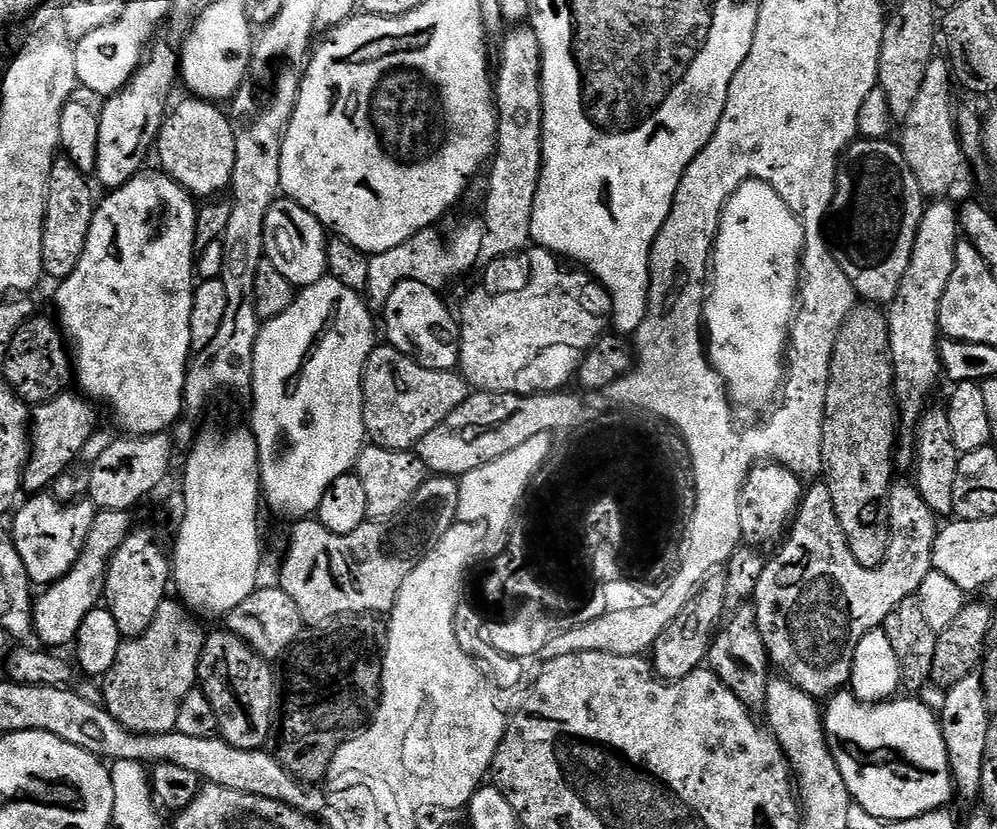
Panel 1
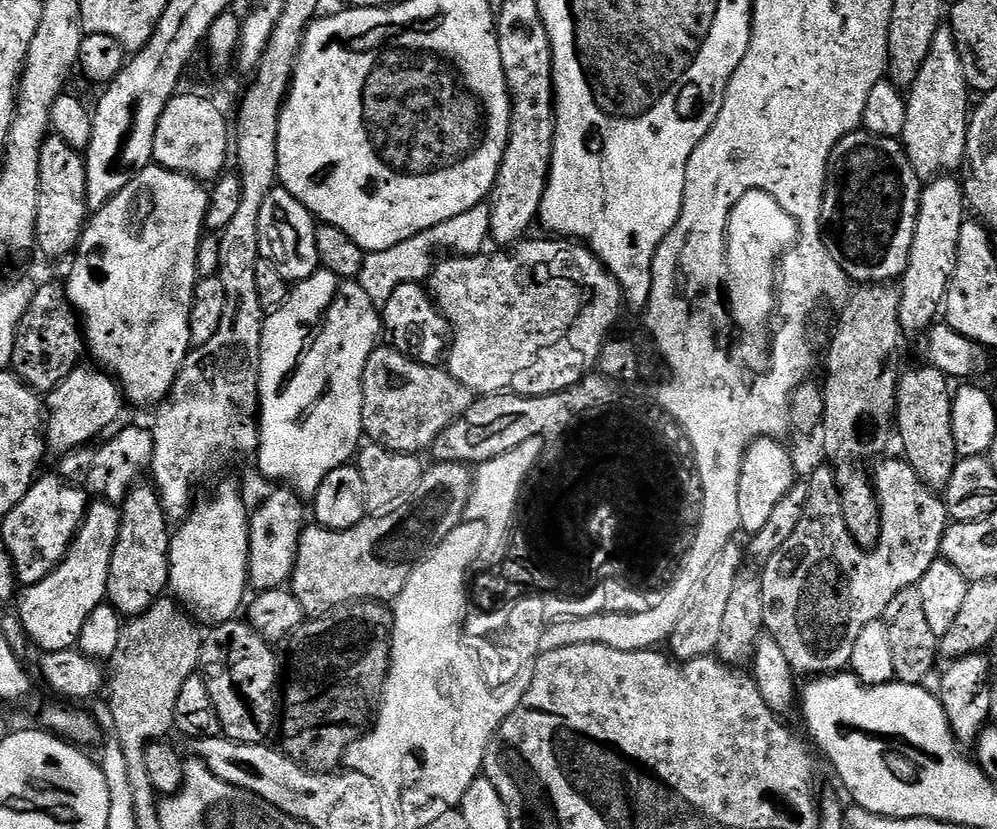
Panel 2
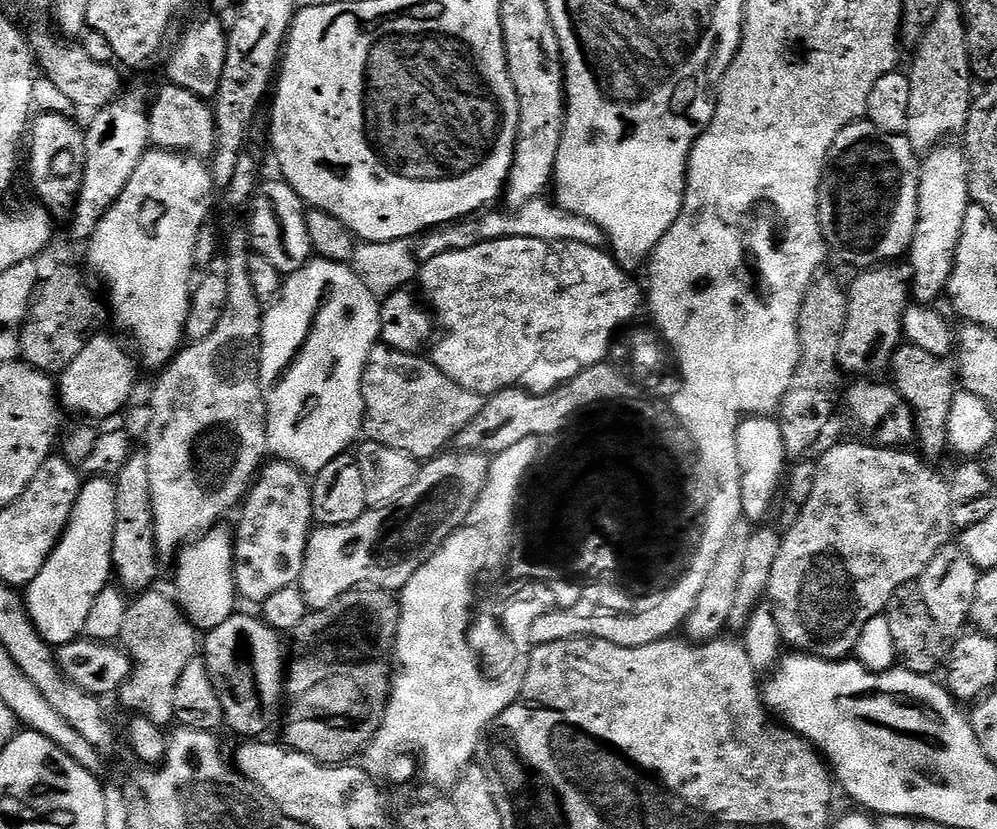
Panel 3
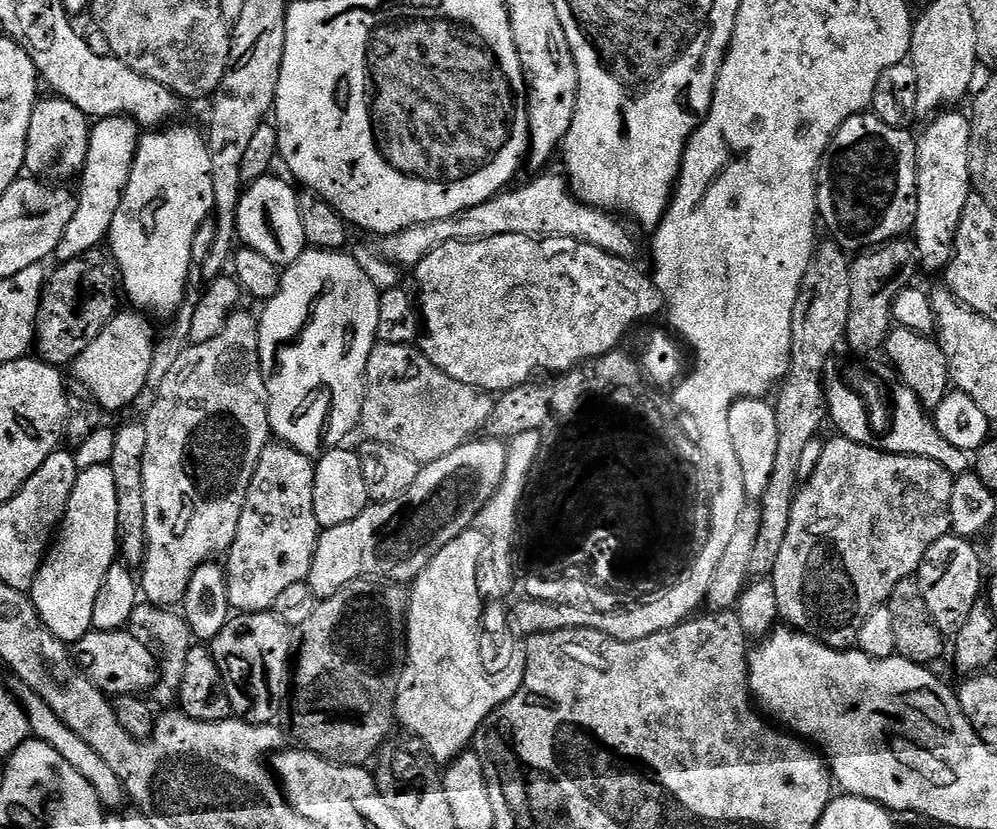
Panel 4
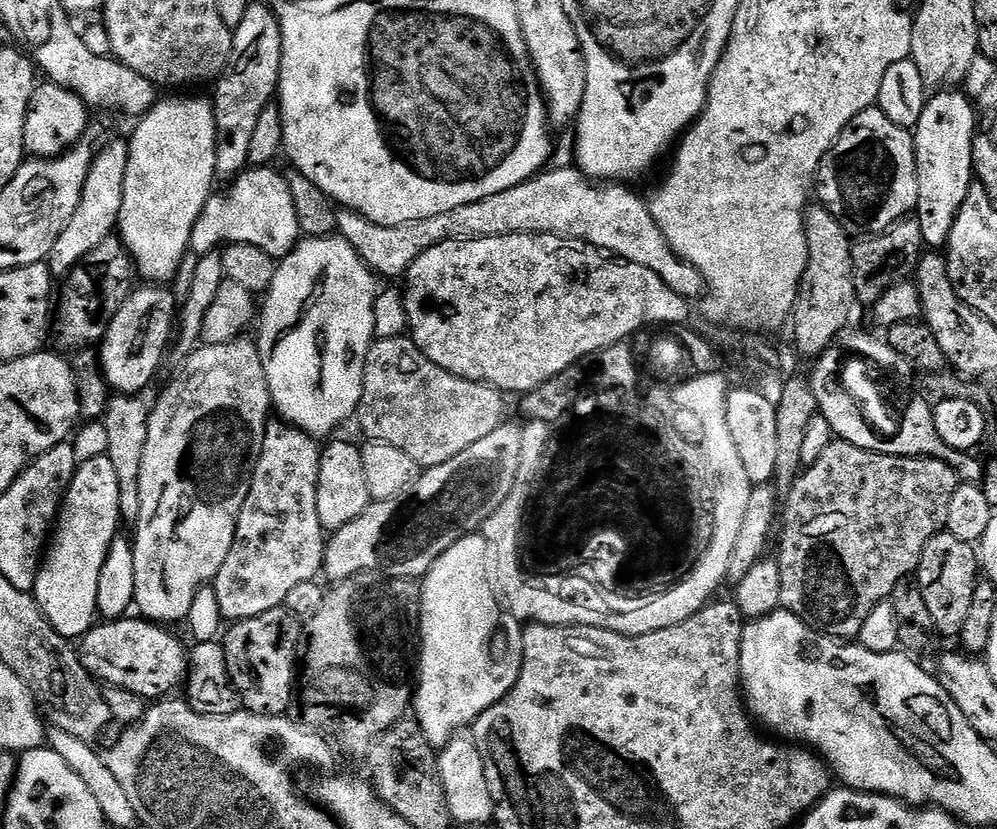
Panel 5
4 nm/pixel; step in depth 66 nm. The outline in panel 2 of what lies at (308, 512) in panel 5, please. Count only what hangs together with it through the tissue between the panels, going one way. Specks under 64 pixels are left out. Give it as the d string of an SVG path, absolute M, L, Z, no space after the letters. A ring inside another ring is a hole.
M276 486L248 521L248 583L256 592L285 587L292 579L298 542L306 527L306 504L287 486Z

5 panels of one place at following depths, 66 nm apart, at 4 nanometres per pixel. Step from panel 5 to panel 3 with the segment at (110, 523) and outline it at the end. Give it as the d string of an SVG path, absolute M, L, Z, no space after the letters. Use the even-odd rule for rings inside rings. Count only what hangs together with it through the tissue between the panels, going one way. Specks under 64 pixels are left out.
M106 476L85 479L58 546L50 554L46 566L42 566L38 578L34 578L34 582L30 582L26 589L28 613L40 638L48 645L68 644L84 636L90 606L94 606L94 598L98 598L98 594L109 587L114 576L112 543L115 521L115 483Z

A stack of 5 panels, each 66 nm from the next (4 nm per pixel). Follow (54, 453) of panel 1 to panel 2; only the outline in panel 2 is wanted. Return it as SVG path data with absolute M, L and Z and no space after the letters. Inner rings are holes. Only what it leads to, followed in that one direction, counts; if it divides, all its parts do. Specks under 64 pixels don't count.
M76 367L70 374L70 378L66 378L66 382L62 382L46 396L46 444L51 451L53 448L56 454L63 454L75 448L91 445L92 439L102 435L119 418L120 411L126 408L126 401L120 391L120 386L113 377L99 367L84 367Z

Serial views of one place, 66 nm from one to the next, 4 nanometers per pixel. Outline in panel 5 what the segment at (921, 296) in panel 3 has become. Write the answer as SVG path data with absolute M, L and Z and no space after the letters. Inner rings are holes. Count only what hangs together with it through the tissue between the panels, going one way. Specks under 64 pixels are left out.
M936 90L929 95L914 129L918 202L914 219L922 226L922 238L932 250L945 247L954 228L954 218L966 202L966 194L974 183L972 143L978 131L978 108L960 90Z

